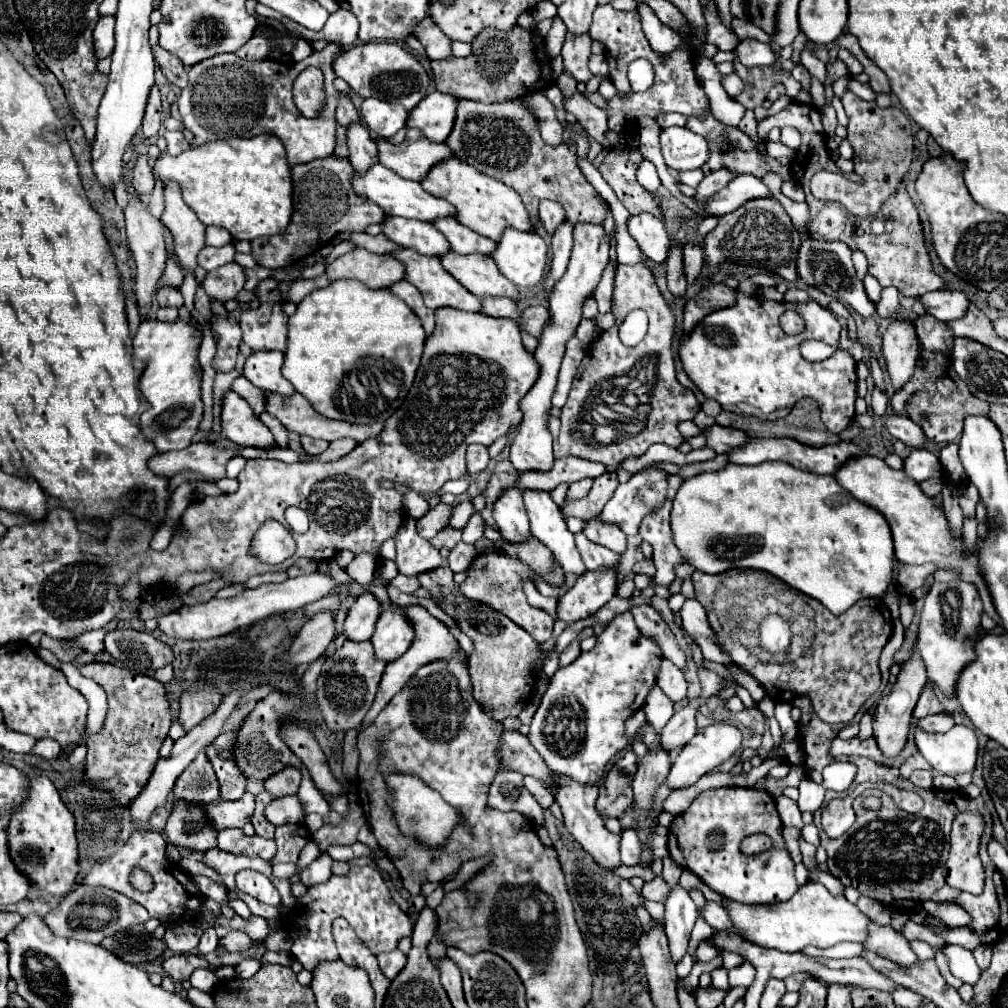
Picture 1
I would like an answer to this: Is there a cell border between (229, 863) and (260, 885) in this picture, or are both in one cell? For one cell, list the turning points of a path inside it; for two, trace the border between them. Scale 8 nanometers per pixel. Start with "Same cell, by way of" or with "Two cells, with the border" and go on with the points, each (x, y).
Two cells, with the border (236, 888), (236, 874), (238, 872), (241, 872), (242, 870), (251, 869)

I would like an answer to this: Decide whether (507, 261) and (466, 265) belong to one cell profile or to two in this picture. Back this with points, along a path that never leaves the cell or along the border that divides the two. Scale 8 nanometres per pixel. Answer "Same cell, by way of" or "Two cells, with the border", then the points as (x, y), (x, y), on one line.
Two cells, with the border (492, 257), (496, 261), (500, 272), (522, 291)

